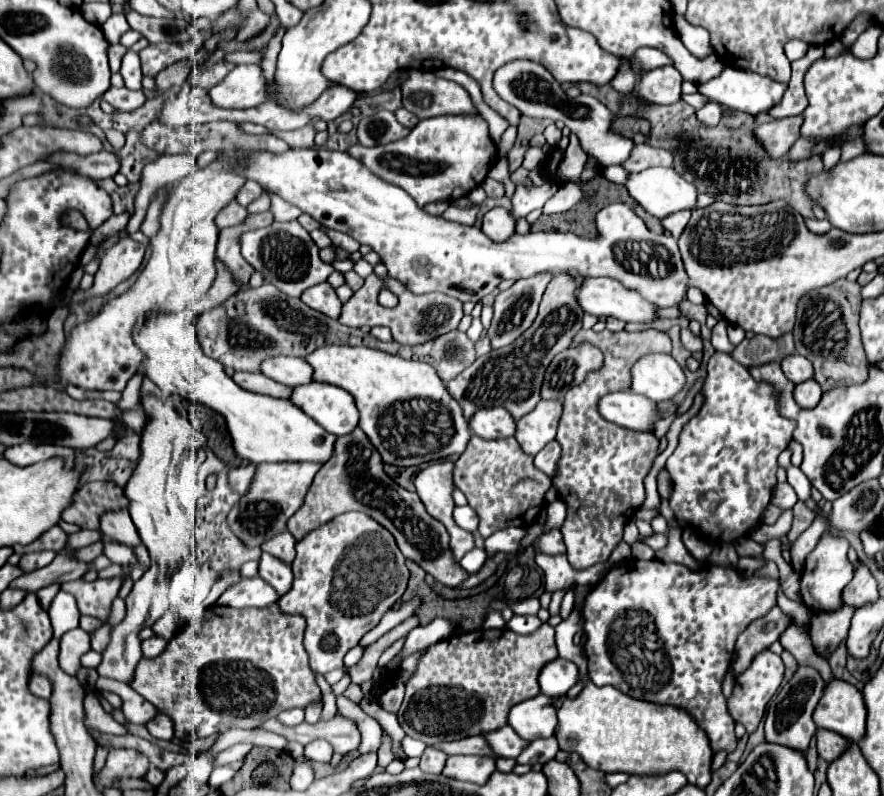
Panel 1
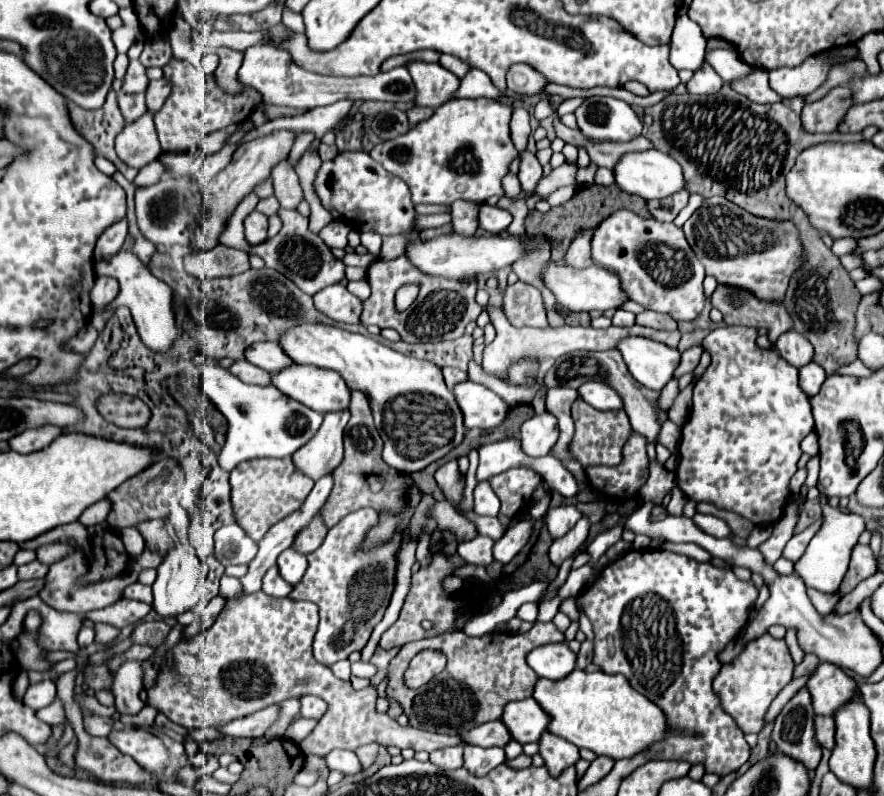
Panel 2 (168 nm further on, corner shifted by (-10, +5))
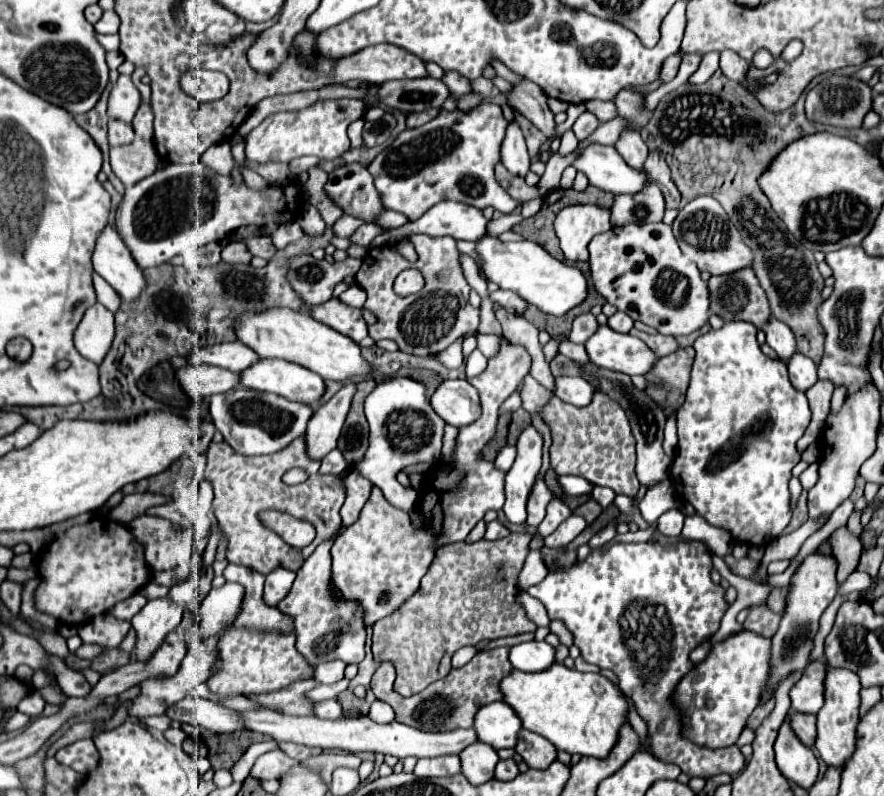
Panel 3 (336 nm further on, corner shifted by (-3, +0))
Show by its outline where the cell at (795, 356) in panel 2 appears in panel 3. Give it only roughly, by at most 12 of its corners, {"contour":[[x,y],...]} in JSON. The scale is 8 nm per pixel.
{"contour":[[773,315],[763,327],[767,345],[787,359],[797,351],[795,337]]}

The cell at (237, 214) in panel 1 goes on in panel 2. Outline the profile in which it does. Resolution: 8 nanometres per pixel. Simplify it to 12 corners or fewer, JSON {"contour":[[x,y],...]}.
{"contour":[[254,210],[244,218],[246,240],[266,240],[268,216]]}

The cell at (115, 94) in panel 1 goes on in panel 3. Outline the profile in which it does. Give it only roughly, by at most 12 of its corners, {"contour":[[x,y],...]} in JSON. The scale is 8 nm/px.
{"contour":[[109,121],[111,147],[133,143],[131,125]]}

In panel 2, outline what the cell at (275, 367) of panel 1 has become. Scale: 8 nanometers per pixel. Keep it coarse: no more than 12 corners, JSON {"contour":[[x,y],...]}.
{"contour":[[276,342],[252,344],[246,360],[268,372],[294,364]]}

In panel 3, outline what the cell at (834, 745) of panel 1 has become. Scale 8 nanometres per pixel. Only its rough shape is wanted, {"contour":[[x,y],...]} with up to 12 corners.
{"contour":[[789,711],[789,725],[807,747],[815,743],[815,715]]}

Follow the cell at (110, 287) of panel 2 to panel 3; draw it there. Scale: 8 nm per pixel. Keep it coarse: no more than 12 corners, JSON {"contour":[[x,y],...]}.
{"contour":[[101,303],[85,311],[73,343],[101,365],[115,337],[113,313]]}

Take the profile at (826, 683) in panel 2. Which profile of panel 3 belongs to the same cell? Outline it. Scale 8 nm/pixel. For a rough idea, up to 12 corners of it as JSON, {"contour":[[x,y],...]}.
{"contour":[[811,661],[789,691],[791,709],[823,707],[825,663]]}

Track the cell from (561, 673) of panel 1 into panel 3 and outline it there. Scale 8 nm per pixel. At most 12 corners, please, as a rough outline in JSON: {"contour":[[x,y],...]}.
{"contour":[[527,641],[509,649],[515,669],[545,671],[555,661],[547,641]]}

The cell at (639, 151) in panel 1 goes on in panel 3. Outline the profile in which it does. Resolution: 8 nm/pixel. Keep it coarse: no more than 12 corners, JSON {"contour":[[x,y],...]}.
{"contour":[[523,79],[505,99],[545,137],[555,133],[547,95]]}

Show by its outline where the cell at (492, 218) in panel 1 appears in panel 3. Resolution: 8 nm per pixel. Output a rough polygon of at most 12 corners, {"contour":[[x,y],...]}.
{"contour":[[441,201],[417,221],[376,237],[370,247],[423,233],[477,241],[487,219],[475,207]]}

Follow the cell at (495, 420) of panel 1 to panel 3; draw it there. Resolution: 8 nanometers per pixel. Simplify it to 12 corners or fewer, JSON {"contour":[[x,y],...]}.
{"contour":[[443,381],[431,397],[435,413],[453,427],[481,415],[467,381]]}

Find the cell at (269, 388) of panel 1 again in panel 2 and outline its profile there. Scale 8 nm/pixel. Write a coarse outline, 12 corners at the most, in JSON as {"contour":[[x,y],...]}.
{"contour":[[248,360],[234,362],[230,372],[246,384],[268,386],[272,374]]}

